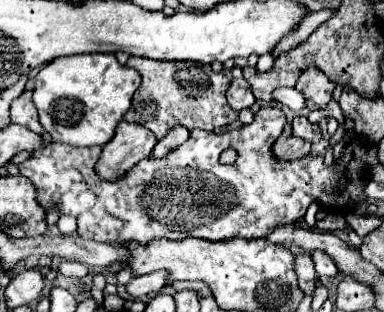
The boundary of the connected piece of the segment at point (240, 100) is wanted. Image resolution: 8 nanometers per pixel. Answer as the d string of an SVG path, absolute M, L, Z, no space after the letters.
M233 79L229 91L229 105L235 107L235 111L249 109L255 103L255 97L251 93L251 85L245 79Z

